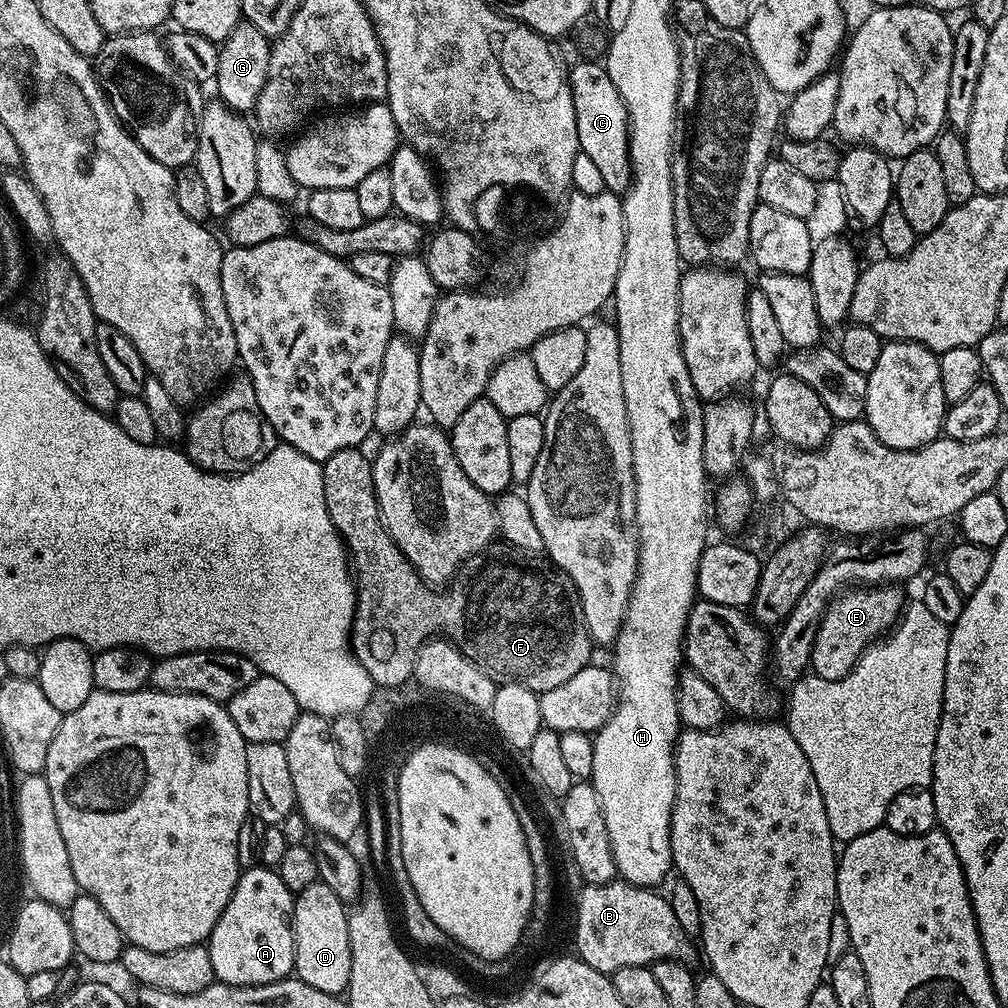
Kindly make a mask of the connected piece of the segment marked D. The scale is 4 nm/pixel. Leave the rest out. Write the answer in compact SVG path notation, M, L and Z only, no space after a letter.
M317 882L295 893L292 914L295 976L306 982L306 986L326 990L326 994L341 995L350 982L350 930L346 904L334 894L334 890L330 890L330 886Z

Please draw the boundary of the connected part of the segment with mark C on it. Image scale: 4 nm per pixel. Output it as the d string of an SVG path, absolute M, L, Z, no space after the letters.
M584 58L581 64L571 66L568 85L574 102L574 115L577 123L578 142L583 159L588 159L596 167L600 180L609 192L623 194L632 184L632 163L628 149L628 111L618 86L610 82L610 74L603 63L592 58Z

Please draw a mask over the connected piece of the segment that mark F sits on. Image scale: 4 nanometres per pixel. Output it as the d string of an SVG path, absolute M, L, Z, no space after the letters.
M360 448L338 450L338 454L323 461L322 467L326 510L330 514L330 522L344 539L356 585L356 613L350 637L352 652L366 674L370 674L373 685L394 688L407 685L414 676L416 651L440 633L497 685L521 684L537 694L562 686L562 682L574 678L578 670L590 663L594 645L582 618L580 599L576 597L571 580L563 575L547 576L544 572L531 572L528 568L496 560L493 564L465 563L443 590L425 584L384 529L374 494L372 461L362 453Z

